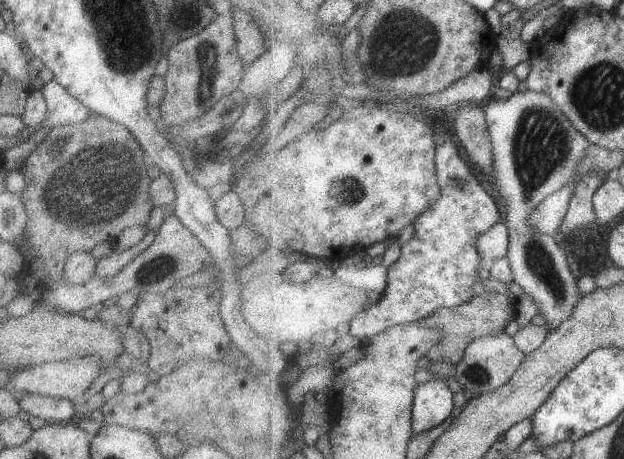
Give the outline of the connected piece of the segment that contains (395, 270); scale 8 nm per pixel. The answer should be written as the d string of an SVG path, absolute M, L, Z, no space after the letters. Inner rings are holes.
M447 124L435 128L436 172L440 194L429 209L426 209L414 222L416 234L411 241L402 245L401 255L387 271L388 288L375 306L364 309L350 323L349 334L360 339L361 345L376 338L380 333L399 324L420 322L432 315L439 308L453 309L471 301L480 291L478 288L478 271L487 264L479 251L480 237L484 236L494 225L502 221L502 213L494 197L484 189L478 175L470 167L471 161L460 155L456 145L455 134Z

